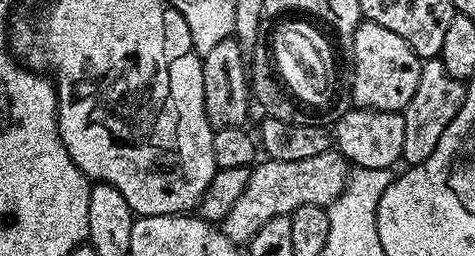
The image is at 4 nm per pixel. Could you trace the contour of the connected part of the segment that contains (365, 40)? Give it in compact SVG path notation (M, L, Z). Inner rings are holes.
M363 21L355 29L351 37L353 43L353 103L365 107L368 111L404 112L405 106L415 97L415 88L419 86L419 73L422 60L413 52L411 45L399 37L399 33L391 33L391 29L383 29L383 25L375 25Z

